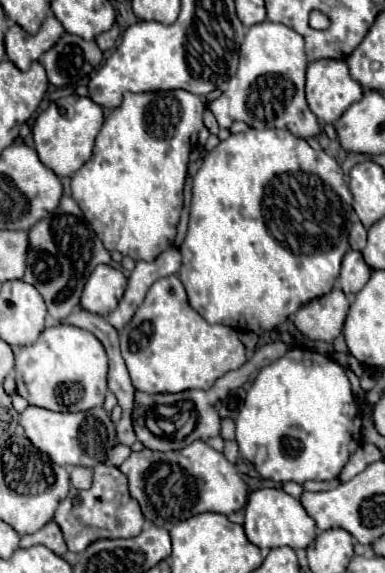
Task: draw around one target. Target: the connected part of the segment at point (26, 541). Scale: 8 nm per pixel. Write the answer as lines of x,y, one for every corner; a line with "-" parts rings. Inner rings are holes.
48,522
44,528
40,528
36,534
30,534
30,536
22,536
20,538
20,548
30,548
30,546
36,546
36,544
42,544
46,546
48,550
52,550
56,556
64,556
68,552
68,546
64,542
64,536
62,536
62,530
58,528
56,522

